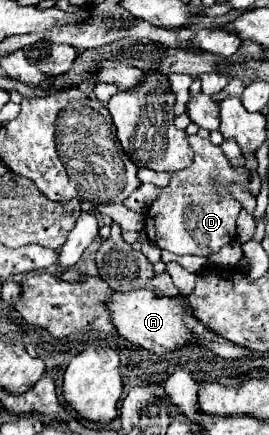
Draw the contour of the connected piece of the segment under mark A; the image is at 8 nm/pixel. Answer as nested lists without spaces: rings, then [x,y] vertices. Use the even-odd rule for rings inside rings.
[[[135,290],[135,292],[111,292],[107,298],[107,310],[111,322],[115,324],[119,336],[129,340],[131,344],[153,352],[155,356],[165,356],[167,350],[175,350],[185,344],[193,344],[191,328],[185,326],[183,316],[191,314],[183,302],[175,302],[175,298],[155,296],[153,290]]]

